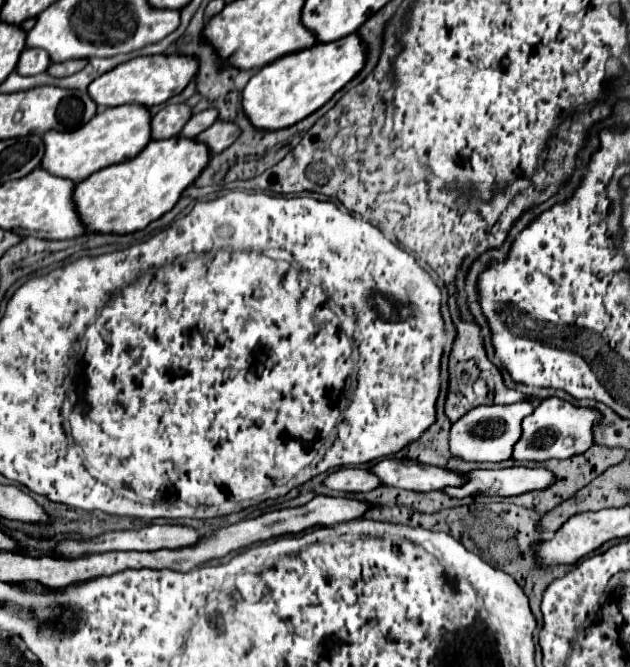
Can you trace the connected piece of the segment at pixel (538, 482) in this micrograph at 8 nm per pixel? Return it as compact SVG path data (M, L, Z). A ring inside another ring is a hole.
M508 467L498 471L470 471L468 483L462 487L448 487L444 493L448 497L468 497L468 495L522 495L528 491L540 491L542 487L552 487L556 479L552 477L552 471L544 467Z

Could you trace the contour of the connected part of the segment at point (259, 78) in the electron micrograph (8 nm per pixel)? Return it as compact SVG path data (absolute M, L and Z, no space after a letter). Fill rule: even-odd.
M356 33L340 39L338 43L316 43L310 49L280 57L274 63L262 67L258 73L254 73L250 77L250 81L246 83L246 87L242 89L242 101L240 101L242 111L254 129L262 129L262 131L284 129L288 125L302 121L304 117L308 117L316 109L320 109L326 101L332 99L332 95L336 91L340 91L352 77L356 77L356 73L362 67L364 67L364 45Z

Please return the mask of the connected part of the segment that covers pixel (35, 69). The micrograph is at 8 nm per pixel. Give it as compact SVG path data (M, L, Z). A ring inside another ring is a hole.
M24 49L20 53L20 59L16 63L16 73L18 75L38 75L44 73L50 65L50 57L46 51L36 51L36 49Z

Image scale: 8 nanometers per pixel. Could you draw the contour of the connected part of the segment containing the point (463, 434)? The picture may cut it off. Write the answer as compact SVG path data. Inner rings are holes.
M530 401L512 403L512 405L480 405L468 411L460 421L450 429L450 451L464 461L492 461L500 463L512 457L514 443L520 439L520 423L534 411Z

